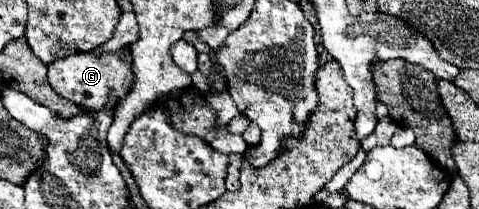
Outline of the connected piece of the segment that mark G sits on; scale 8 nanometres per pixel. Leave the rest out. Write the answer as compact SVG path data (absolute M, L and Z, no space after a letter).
M109 51L103 55L95 53L75 53L65 59L53 61L49 65L49 83L57 95L63 99L73 101L75 105L89 109L89 111L101 111L105 105L109 105L109 97L115 95L115 105L129 93L133 87L133 57L131 53L121 51Z

